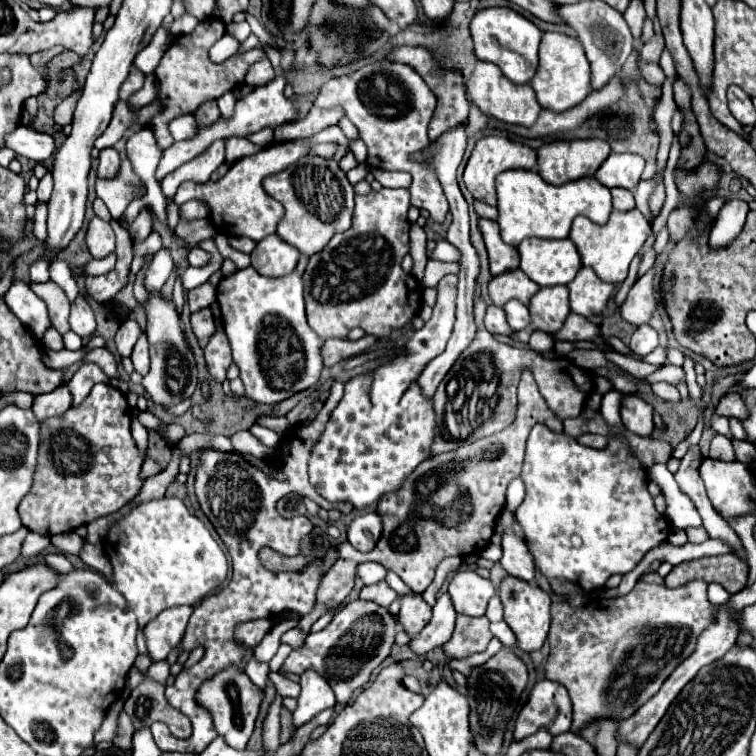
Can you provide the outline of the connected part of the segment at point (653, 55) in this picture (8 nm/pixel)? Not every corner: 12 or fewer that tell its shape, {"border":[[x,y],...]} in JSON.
{"border":[[654,34],[644,44],[640,58],[646,62],[658,62],[664,50],[662,34]]}

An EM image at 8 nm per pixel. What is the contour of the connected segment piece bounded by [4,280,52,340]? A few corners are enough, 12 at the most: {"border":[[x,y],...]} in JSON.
{"border":[[14,280],[8,308],[42,340],[52,326],[46,304]]}

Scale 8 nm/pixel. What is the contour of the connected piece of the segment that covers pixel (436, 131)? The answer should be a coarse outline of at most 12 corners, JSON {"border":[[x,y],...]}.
{"border":[[424,48],[388,56],[412,66],[438,98],[428,134],[468,120],[464,78],[444,72]]}

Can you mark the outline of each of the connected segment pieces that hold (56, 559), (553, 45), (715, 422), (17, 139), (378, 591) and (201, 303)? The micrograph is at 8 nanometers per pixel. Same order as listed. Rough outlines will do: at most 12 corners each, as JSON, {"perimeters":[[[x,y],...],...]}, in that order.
{"perimeters":[[[50,552],[44,562],[56,572],[66,574],[74,570],[62,552]],[[544,32],[530,80],[542,108],[562,112],[590,94],[576,38]],[[714,414],[712,428],[718,434],[734,440],[726,418]],[[28,126],[6,134],[6,148],[44,162],[54,140]],[[382,580],[378,584],[364,586],[362,600],[388,606],[398,594]],[[210,282],[190,290],[190,312],[216,302],[216,288]]]}

